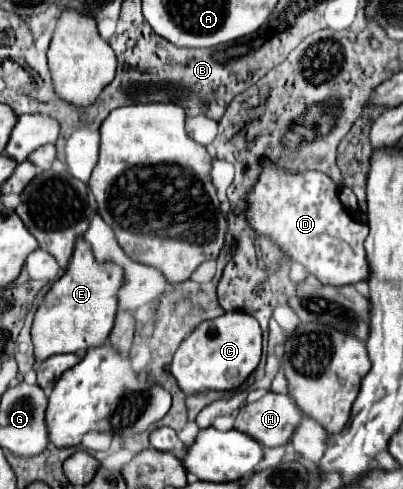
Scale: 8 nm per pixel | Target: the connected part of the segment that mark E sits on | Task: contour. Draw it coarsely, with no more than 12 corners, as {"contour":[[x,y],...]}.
{"contour":[[84,238],[34,316],[36,368],[106,342],[122,266]]}

